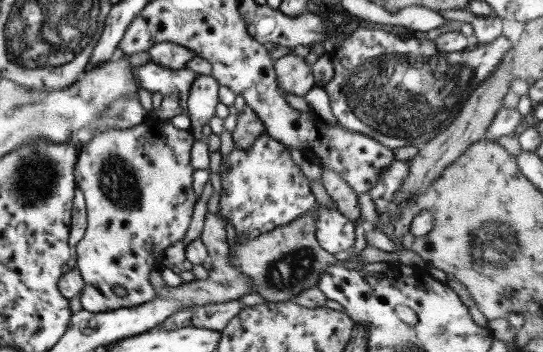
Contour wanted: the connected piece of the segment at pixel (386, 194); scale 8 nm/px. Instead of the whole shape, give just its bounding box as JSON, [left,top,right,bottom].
[367,159,409,214]

